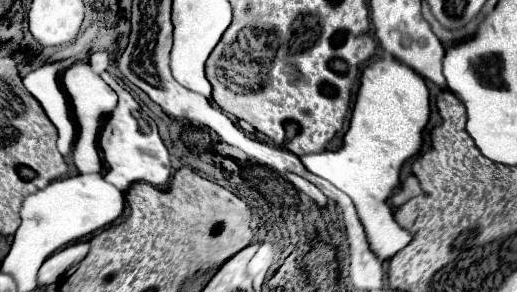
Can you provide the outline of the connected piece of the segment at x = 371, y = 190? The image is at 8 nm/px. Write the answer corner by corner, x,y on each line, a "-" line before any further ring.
386,57
370,63
360,77
350,127
338,151
322,151
302,155
302,165
330,181
334,187
352,197
358,217
370,241
370,249
380,261
390,261
402,247
412,241
412,235
402,229
394,217
388,197
400,183
400,167
406,159
416,155
422,147
422,131
430,119
428,87
424,79
406,63

